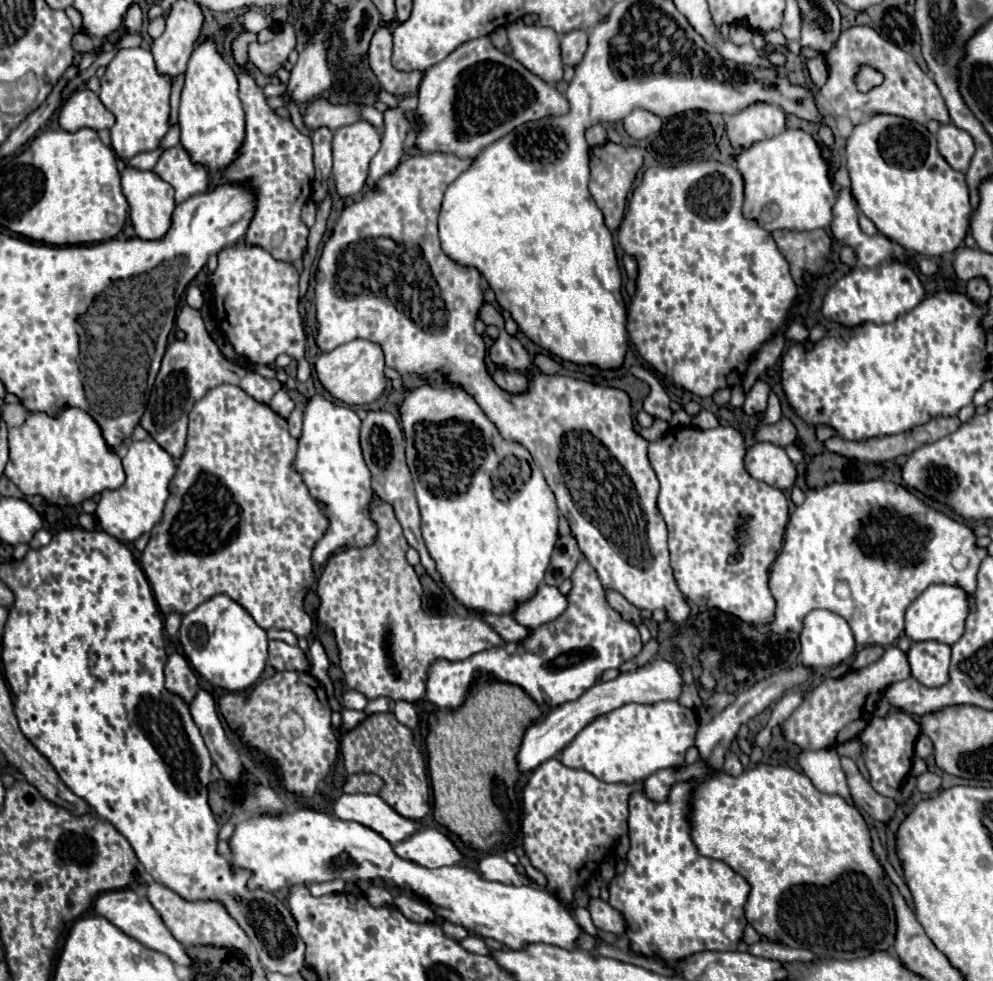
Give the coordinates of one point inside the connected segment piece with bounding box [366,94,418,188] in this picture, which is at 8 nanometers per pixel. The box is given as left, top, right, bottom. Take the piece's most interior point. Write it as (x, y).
(396, 126)

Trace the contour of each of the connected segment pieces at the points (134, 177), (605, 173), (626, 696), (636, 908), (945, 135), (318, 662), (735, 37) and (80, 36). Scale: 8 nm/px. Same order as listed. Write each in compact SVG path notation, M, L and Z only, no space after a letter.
M132 166L124 168L124 172L120 176L120 184L122 184L122 194L126 196L126 200L130 204L130 220L136 230L136 236L142 240L162 238L170 228L172 212L176 208L172 186L168 186L168 182L164 182L152 170L138 170Z
M606 142L604 146L592 148L590 152L590 172L592 172L590 192L592 192L594 202L604 214L604 224L610 230L616 230L622 222L624 208L626 208L626 196L636 178L636 172L642 168L642 162L644 162L644 152L640 148L624 148L614 142Z
M654 660L634 672L620 674L616 680L610 680L610 682L596 682L576 702L564 702L564 704L552 708L542 720L534 722L532 726L528 726L528 730L524 730L522 744L516 754L520 774L532 772L542 762L558 756L558 752L562 752L564 746L568 746L568 742L572 742L572 738L586 724L590 724L596 716L608 714L610 710L616 710L628 702L654 704L660 700L678 700L682 694L682 688L684 688L684 682L678 672L678 666L674 662L666 662L666 660Z
M678 782L670 792L668 802L662 804L654 804L642 792L634 792L630 796L630 852L626 858L628 866L622 876L616 876L610 882L610 904L626 918L626 936L630 940L630 948L648 958L680 960L700 950L736 950L744 926L748 924L744 918L744 902L748 898L750 886L724 862L698 854L690 838L688 800L690 784L686 782Z
M942 124L938 130L938 150L946 158L946 162L966 174L970 160L974 156L974 142L972 136L954 124Z
M312 642L308 654L310 654L310 660L312 660L312 670L310 670L310 674L312 674L316 680L320 680L320 682L324 684L328 696L332 696L332 694L334 694L334 688L332 688L332 682L330 682L330 678L328 678L328 666L330 666L330 662L328 662L328 656L326 656L322 644L320 644L320 642Z
M730 24L730 40L734 44L750 44L754 30L744 24Z
M78 32L73 36L72 39L72 47L74 48L75 52L83 55L84 52L90 52L96 49L96 46L93 44L92 40L82 32Z

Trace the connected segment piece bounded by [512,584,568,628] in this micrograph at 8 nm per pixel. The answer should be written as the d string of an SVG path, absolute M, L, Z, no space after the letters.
M540 584L540 590L536 590L536 594L528 602L524 602L524 606L520 606L520 610L516 610L516 614L512 616L522 626L536 628L556 620L566 610L566 606L566 596L562 596L556 586Z

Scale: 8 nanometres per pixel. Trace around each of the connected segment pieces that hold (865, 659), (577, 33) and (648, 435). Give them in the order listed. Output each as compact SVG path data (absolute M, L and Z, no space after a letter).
M866 646L866 648L862 648L862 650L856 654L856 658L854 658L854 668L864 668L864 666L876 662L882 654L884 654L884 648L882 648L882 646Z
M572 30L562 38L562 62L568 66L576 66L588 46L588 34L584 30Z
M654 418L654 424L652 424L650 428L642 428L638 433L647 441L654 442L654 440L662 438L662 436L668 432L668 428L670 428L668 422L664 422L664 420L660 420L660 418Z

